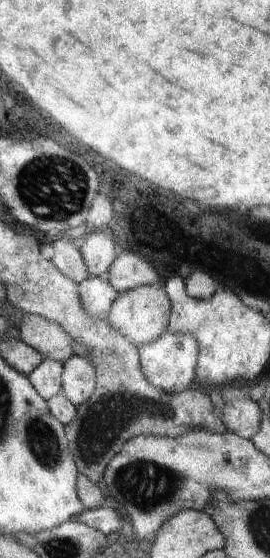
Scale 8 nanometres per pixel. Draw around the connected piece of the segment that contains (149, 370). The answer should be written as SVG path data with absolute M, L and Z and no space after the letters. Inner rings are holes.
M166 332L155 342L140 347L140 351L142 369L155 388L175 394L196 385L199 345L192 336L175 336Z

